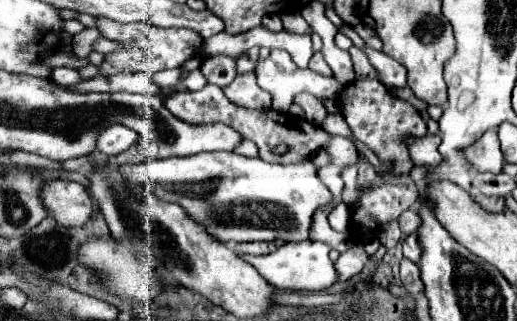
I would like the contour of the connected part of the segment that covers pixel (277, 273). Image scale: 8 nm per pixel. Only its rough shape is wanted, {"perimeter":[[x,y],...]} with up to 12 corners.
{"perimeter":[[290,241],[240,255],[272,287],[324,291],[336,283],[328,243]]}

